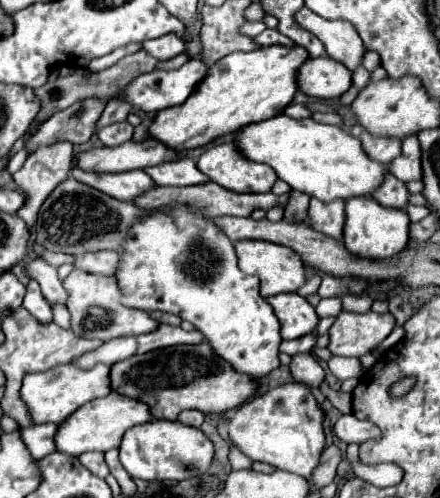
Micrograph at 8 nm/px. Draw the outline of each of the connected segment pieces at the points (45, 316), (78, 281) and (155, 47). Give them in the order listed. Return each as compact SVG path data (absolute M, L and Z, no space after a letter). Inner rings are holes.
M36 280L28 282L28 290L24 296L24 306L40 320L40 322L50 322L52 320L52 308L46 302L46 298L42 298L40 286Z
M72 270L66 280L62 280L64 290L68 292L68 310L70 310L70 328L74 334L82 338L98 338L102 342L108 342L110 338L120 336L140 336L154 332L158 328L158 322L150 318L144 310L126 308L120 304L120 290L110 276L100 274L88 274L82 270Z
M174 32L144 42L144 50L146 50L148 54L152 54L154 58L158 58L158 60L174 58L176 54L184 52L184 48L186 48L186 46L184 46L184 40L178 38L178 34L174 34Z

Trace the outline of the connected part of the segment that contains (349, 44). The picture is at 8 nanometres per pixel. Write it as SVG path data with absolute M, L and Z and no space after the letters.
M306 6L302 8L302 14L296 14L296 22L302 28L310 30L314 36L318 36L330 58L342 62L350 70L356 70L356 66L362 62L364 44L354 26L350 26L350 22L326 20L310 12Z

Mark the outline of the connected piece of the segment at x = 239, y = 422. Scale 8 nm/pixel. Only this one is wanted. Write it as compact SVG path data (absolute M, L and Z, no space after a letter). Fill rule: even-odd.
M284 384L242 404L228 422L230 442L250 460L310 478L324 448L322 412L306 384Z

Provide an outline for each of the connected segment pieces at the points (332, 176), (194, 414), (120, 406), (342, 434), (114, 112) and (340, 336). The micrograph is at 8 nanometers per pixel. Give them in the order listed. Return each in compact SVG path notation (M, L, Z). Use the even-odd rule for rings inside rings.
M278 114L270 120L240 128L234 144L246 160L268 164L280 180L290 184L290 188L316 196L322 202L372 194L386 172L386 166L366 156L358 138L350 136L340 126L318 124L312 118L296 120L286 114Z
M184 410L184 412L178 416L178 422L186 424L186 426L200 428L200 424L204 422L204 414L198 412L198 410Z
M112 392L110 396L84 404L66 422L62 422L62 426L56 434L56 446L60 452L70 454L70 456L80 456L82 452L90 452L90 450L106 452L106 450L120 446L120 440L126 430L130 430L132 426L138 426L138 424L152 422L152 420L154 420L154 416L146 402Z
M352 414L348 416L340 416L338 422L334 424L334 434L344 440L346 444L350 442L366 442L368 438L378 438L378 428L372 422L362 422L358 418L354 418Z
M122 100L108 102L108 106L104 108L102 116L96 122L96 130L104 128L104 126L110 126L110 124L116 124L116 122L124 122L128 112L130 112L130 106L126 106L126 102L122 102Z
M340 312L330 326L328 350L338 356L364 356L372 352L396 326L392 314Z

